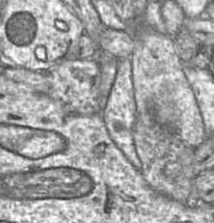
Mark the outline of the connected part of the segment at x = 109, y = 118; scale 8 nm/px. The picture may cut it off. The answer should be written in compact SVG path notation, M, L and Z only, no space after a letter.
M130 56L120 59L114 83L100 115L112 141L129 162L140 170L141 162L133 140L133 127L138 112L134 97Z

